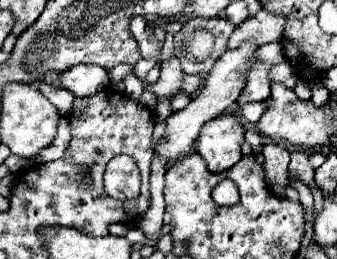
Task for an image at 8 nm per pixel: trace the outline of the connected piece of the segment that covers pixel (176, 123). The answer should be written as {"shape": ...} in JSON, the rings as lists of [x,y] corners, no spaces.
{"shape":[[[245,42],[241,48],[237,50],[231,50],[231,52],[225,52],[213,66],[213,70],[209,72],[207,80],[205,80],[205,88],[191,100],[191,104],[179,112],[175,112],[169,120],[167,120],[167,132],[165,132],[165,138],[161,140],[161,144],[157,146],[157,152],[159,156],[165,156],[169,162],[175,162],[179,160],[181,156],[189,154],[191,146],[195,144],[195,140],[199,138],[199,132],[203,128],[205,122],[213,120],[215,116],[221,116],[241,94],[243,90],[243,82],[239,80],[239,74],[243,72],[245,64],[247,64],[247,58],[251,56],[251,52],[255,50],[257,46],[251,44],[251,42]]]}

